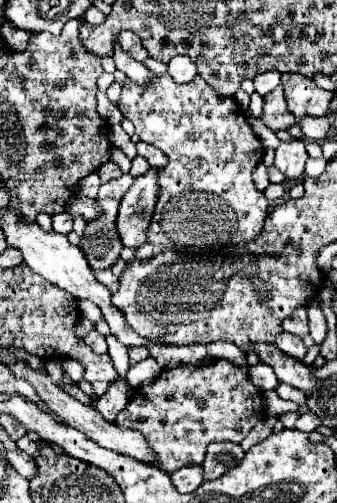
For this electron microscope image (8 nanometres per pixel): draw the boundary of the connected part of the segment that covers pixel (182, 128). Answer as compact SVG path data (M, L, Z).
M163 74L163 76L153 76L147 86L139 86L137 82L133 82L133 80L127 78L127 80L123 82L123 92L121 92L121 98L119 98L117 106L121 108L123 116L135 124L135 134L137 134L143 142L157 146L157 148L167 156L167 160L169 160L169 164L159 170L159 176L157 176L157 184L159 184L157 206L155 206L155 212L153 212L153 220L151 220L151 224L149 224L149 228L147 228L147 242L135 250L135 258L153 258L155 254L159 254L159 252L163 252L163 250L203 250L203 248L209 250L209 248L225 248L225 246L235 246L235 244L241 244L241 242L253 242L253 240L261 234L263 222L265 222L265 218L267 218L269 200L265 198L263 192L259 192L259 190L253 186L251 172L253 172L253 168L263 160L263 144L261 144L261 140L253 134L251 126L247 124L245 110L237 104L237 100L219 96L215 90L211 90L211 86L207 86L207 82L203 82L201 76L195 76L195 78L193 78L191 82L187 82L185 86L179 86L179 84L171 82L171 76L169 76L169 74Z

